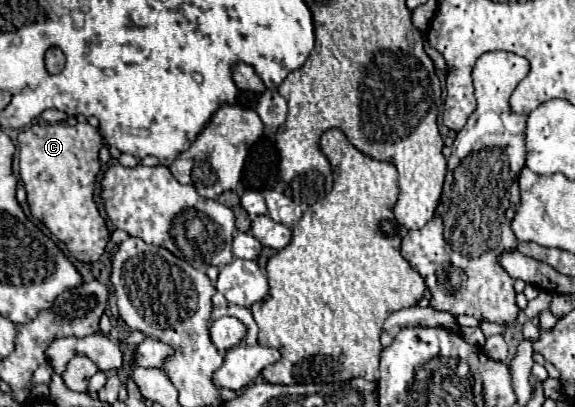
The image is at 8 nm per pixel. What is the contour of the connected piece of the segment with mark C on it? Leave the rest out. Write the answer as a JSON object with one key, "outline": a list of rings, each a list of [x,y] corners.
{"outline":[[[86,121],[76,125],[32,123],[18,135],[19,177],[28,195],[30,213],[68,247],[72,257],[84,263],[98,261],[110,241],[106,223],[92,197],[100,171],[100,147],[100,131]]]}

